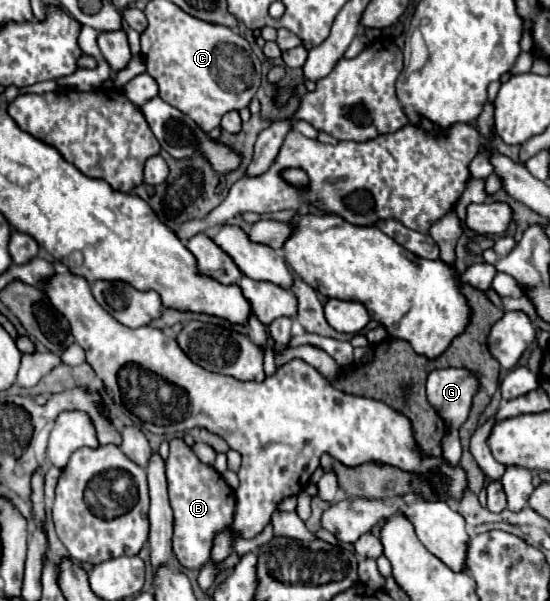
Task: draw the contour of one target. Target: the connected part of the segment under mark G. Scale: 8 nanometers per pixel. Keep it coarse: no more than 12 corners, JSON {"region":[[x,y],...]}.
{"region":[[464,368],[428,375],[428,401],[458,429],[479,389]]}

